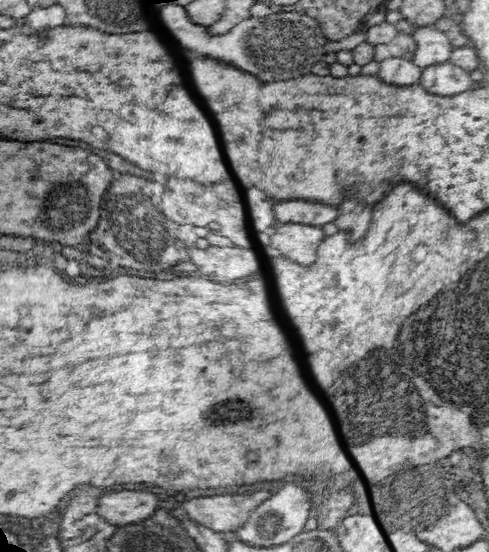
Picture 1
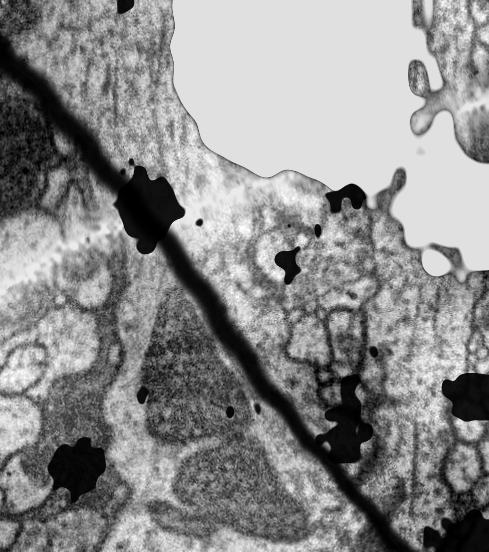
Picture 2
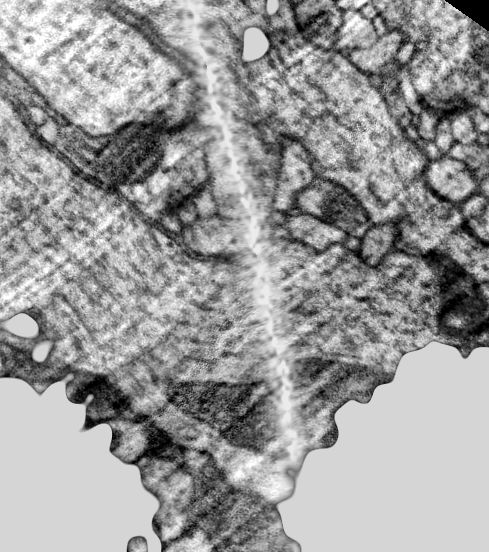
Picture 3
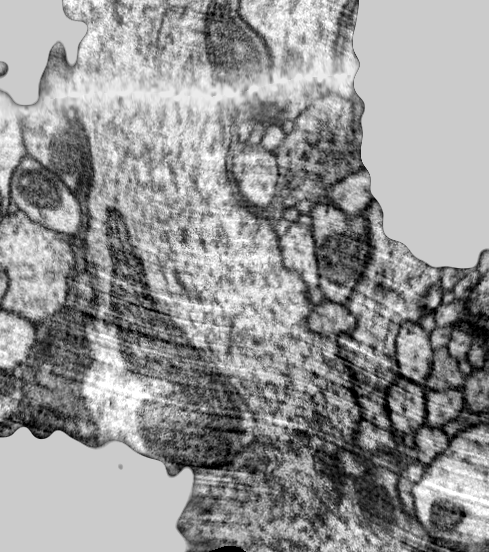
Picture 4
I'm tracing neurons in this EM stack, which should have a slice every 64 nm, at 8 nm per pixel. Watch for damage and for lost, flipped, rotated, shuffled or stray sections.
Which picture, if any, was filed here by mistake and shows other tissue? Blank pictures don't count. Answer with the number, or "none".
none

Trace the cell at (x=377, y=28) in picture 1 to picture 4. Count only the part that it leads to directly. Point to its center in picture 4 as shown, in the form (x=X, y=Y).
(x=459, y=348)

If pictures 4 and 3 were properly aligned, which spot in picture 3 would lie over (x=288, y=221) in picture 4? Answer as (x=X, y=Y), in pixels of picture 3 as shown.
(x=279, y=225)

